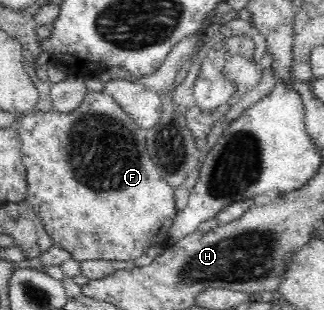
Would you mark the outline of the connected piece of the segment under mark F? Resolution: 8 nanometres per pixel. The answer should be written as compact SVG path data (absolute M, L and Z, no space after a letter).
M88 92L79 108L73 112L41 112L35 111L28 113L20 118L16 126L18 134L22 141L22 163L26 167L28 190L26 200L32 205L36 216L40 219L47 234L53 240L52 244L58 246L72 254L74 260L78 262L105 260L105 261L122 261L136 260L144 256L148 248L154 245L167 244L169 228L173 223L177 210L174 205L174 189L158 173L150 153L147 151L146 129L140 128L130 115L116 103L112 96L104 92Z

